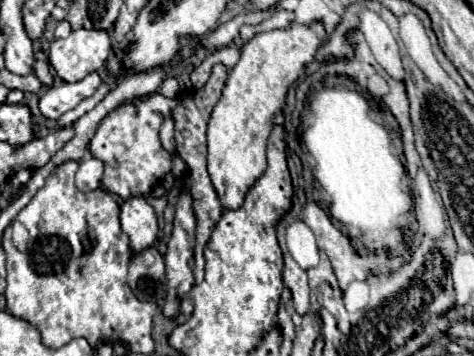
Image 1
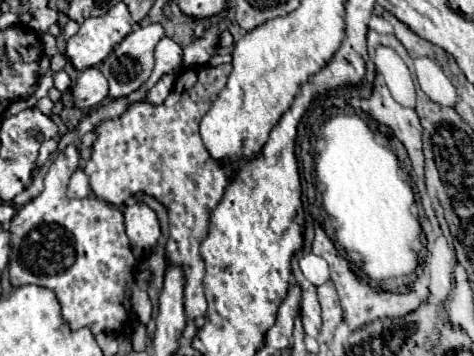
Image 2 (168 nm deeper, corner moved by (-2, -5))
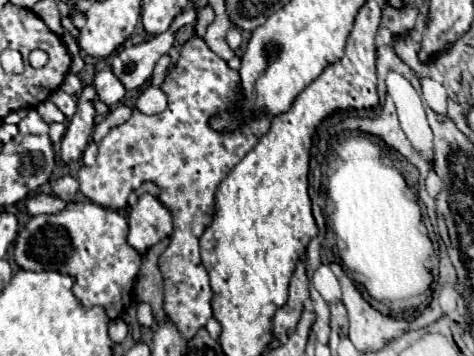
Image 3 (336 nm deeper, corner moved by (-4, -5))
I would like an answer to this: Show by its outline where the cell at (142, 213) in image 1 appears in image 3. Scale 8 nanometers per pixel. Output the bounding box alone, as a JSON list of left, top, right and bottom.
[128,193,172,253]

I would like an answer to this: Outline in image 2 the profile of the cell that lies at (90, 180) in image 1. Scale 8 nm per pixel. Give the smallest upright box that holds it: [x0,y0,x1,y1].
[68,171,90,199]

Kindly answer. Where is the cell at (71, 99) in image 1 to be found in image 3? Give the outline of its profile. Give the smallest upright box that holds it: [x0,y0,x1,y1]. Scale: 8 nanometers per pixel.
[94,69,126,107]

